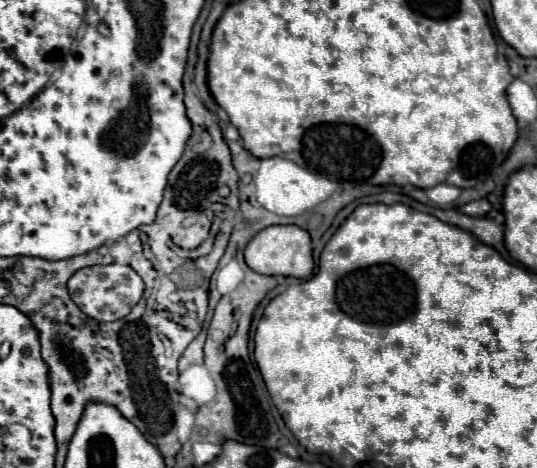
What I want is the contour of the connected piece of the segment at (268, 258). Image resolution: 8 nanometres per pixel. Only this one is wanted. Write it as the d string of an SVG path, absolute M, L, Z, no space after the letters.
M272 225L262 229L246 247L244 251L246 265L262 275L292 275L298 279L308 279L314 271L314 259L312 259L312 243L310 235L296 227L296 225Z

